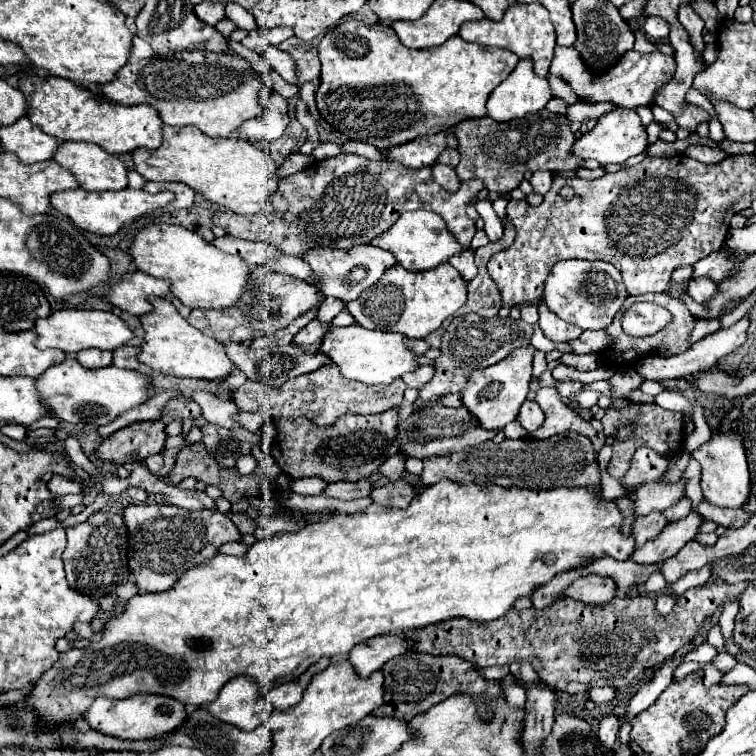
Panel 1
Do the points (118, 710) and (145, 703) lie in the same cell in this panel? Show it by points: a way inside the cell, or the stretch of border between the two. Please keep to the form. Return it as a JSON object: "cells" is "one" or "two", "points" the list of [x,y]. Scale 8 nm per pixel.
{"cells":"one","points":[[144,707]]}

